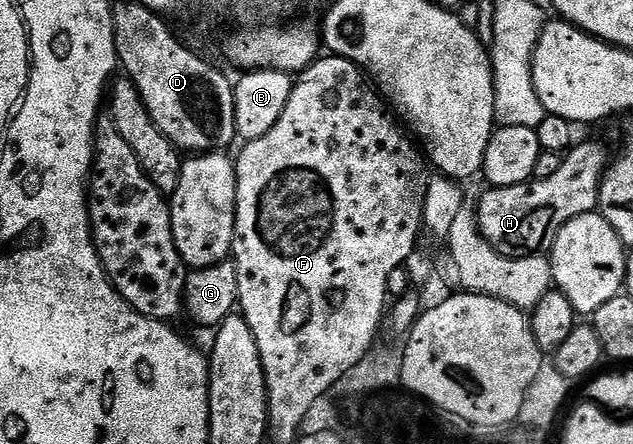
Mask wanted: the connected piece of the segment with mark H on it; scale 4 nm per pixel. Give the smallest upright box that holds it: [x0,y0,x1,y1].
[475,141,610,257]

